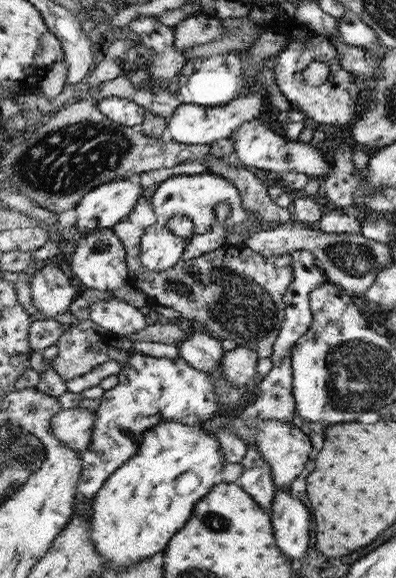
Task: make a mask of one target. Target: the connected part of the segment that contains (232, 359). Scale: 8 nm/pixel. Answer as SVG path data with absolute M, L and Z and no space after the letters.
M237 346L225 352L220 371L224 379L230 381L232 386L252 385L259 377L257 374L258 352L254 349Z

